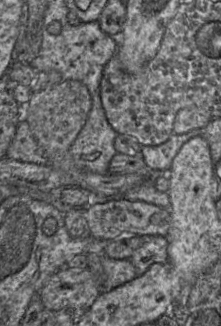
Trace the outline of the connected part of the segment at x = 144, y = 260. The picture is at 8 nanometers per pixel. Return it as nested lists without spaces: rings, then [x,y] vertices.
[[[141,236],[143,242],[130,258],[137,277],[142,276],[154,264],[168,263],[168,241],[163,236]]]

